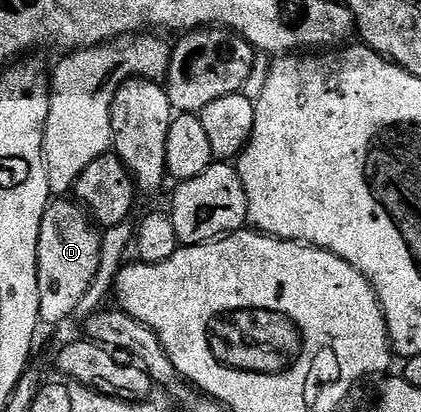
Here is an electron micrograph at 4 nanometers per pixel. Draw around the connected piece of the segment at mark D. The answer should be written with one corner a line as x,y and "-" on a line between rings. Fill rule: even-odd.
65,198
52,201
40,226
36,278
39,283
40,318
44,325
53,326
74,315
99,268
100,233
80,205
67,201

